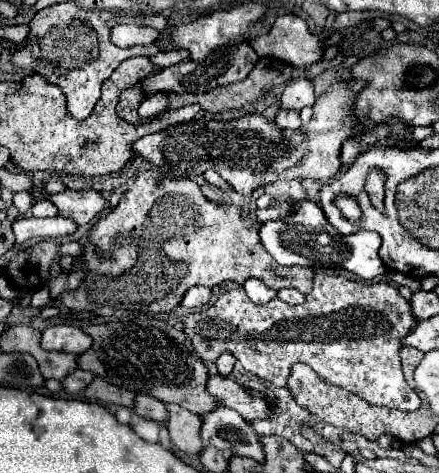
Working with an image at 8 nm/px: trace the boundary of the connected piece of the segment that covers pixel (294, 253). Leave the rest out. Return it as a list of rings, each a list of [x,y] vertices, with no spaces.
[[[295,201],[293,215],[279,221],[263,223],[259,237],[265,249],[275,257],[275,261],[285,267],[291,267],[291,265],[313,267],[313,269],[343,267],[355,273],[363,281],[371,281],[373,277],[387,273],[387,267],[377,255],[381,245],[381,237],[377,233],[357,231],[345,237],[333,225],[329,225],[325,211],[317,203],[311,203],[311,201]]]

